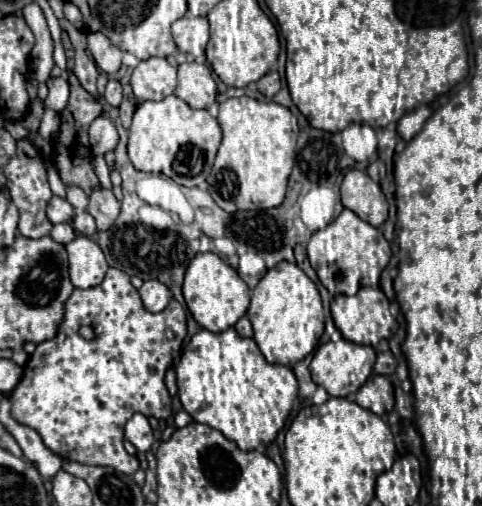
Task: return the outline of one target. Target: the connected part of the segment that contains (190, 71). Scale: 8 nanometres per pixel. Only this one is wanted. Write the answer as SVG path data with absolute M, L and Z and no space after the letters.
M182 63L178 67L176 97L184 99L190 107L208 109L212 103L216 103L216 95L216 83L206 65Z

